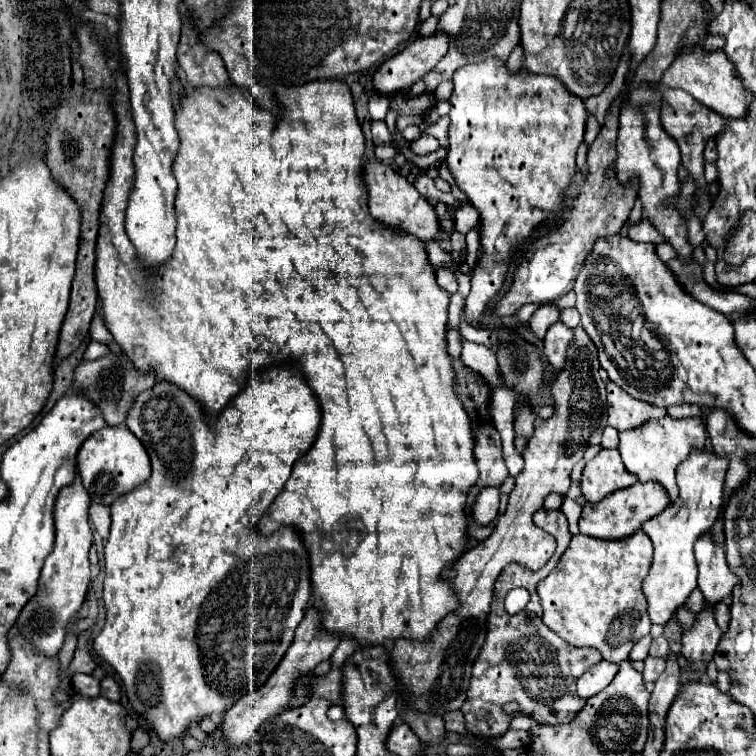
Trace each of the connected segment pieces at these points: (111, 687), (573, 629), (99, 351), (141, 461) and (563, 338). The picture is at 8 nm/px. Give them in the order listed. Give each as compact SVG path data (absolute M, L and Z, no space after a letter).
M103 678L103 680L101 680L101 696L105 696L105 698L117 702L117 700L121 698L119 684L117 684L113 678Z
M643 530L635 532L631 538L625 540L601 540L585 534L571 536L569 548L559 558L557 566L551 570L547 578L537 584L537 592L543 604L545 624L559 634L565 642L573 646L589 646L597 648L601 658L607 662L623 662L627 660L631 648L649 634L651 620L645 612L645 596L641 592L641 580L647 576L653 558L653 544Z
M91 341L83 355L84 360L95 360L109 352L108 346L97 341Z
M121 424L117 428L101 428L85 440L77 454L77 472L81 474L81 482L91 496L91 502L111 506L119 496L133 492L149 480L151 464L143 444L125 428L125 424Z
M555 322L547 334L545 334L545 358L549 360L549 364L553 364L555 368L561 370L561 366L565 364L567 358L567 348L571 346L573 340L573 330L571 328L563 328L563 322Z

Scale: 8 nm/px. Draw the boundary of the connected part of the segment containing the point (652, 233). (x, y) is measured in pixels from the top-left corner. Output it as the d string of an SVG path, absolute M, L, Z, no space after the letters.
M641 220L633 226L629 226L629 234L627 234L633 242L653 242L653 244L659 244L659 242L665 242L665 238L647 222L647 220Z

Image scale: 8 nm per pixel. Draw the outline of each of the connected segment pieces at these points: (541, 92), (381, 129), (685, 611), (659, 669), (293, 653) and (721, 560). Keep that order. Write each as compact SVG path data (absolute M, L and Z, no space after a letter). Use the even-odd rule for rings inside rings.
M485 60L479 64L461 66L453 74L453 94L451 94L451 126L449 126L449 152L447 166L453 174L459 190L467 200L479 210L479 260L471 276L471 292L463 310L465 320L479 328L479 318L487 312L487 302L499 294L505 284L509 262L519 250L521 242L533 234L537 226L549 220L549 216L559 216L563 212L563 202L567 190L577 172L575 156L577 148L583 142L587 112L583 100L569 96L561 84L551 76L525 76L517 72L509 76L505 64L499 60Z
M373 122L373 124L371 124L371 132L373 132L373 144L375 144L375 146L391 142L391 134L389 134L385 122Z
M683 604L681 608L677 608L677 622L679 622L679 626L681 626L683 632L689 630L689 628L693 626L693 622L695 622L695 614L687 608L687 604Z
M649 656L649 658L645 660L643 680L645 680L645 682L655 682L655 680L665 672L665 666L667 666L667 660L665 660L665 658L653 658L653 656Z
M309 608L307 614L305 614L305 618L301 620L301 624L299 624L297 630L295 630L295 640L293 640L293 644L289 646L289 650L287 650L287 654L283 656L281 664L275 668L273 676L267 680L265 688L249 694L249 696L245 696L245 698L241 698L233 708L225 712L222 728L227 743L233 744L233 748L239 748L239 746L247 744L247 742L253 738L255 730L259 728L259 724L261 724L263 720L267 720L269 716L275 716L277 712L285 710L285 708L289 706L291 698L293 698L291 694L293 694L293 688L295 688L295 680L299 680L299 678L303 678L305 674L313 672L313 668L315 668L319 662L329 660L331 654L333 654L333 650L337 648L337 644L339 644L337 636L325 636L325 634L321 632L317 612L315 612L313 608Z
M707 534L697 540L695 560L699 566L699 590L703 592L705 600L709 604L725 602L731 596L733 588L739 584L737 576L733 576L727 566L725 550L717 548Z

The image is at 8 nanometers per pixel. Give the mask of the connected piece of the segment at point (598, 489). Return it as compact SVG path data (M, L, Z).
M617 448L601 450L593 460L587 462L581 478L581 494L587 502L599 502L607 494L629 488L637 482L637 476L629 474L623 466Z

